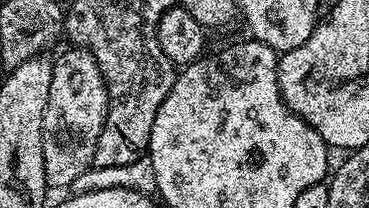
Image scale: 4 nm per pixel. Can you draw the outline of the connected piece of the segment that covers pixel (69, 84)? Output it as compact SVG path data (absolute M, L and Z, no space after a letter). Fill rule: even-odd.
M68 49L52 59L52 76L50 77L50 97L46 100L46 109L42 117L42 161L44 176L49 188L71 188L74 177L82 177L84 171L93 166L92 158L102 133L106 113L108 112L108 87L96 64L96 58L83 49Z

